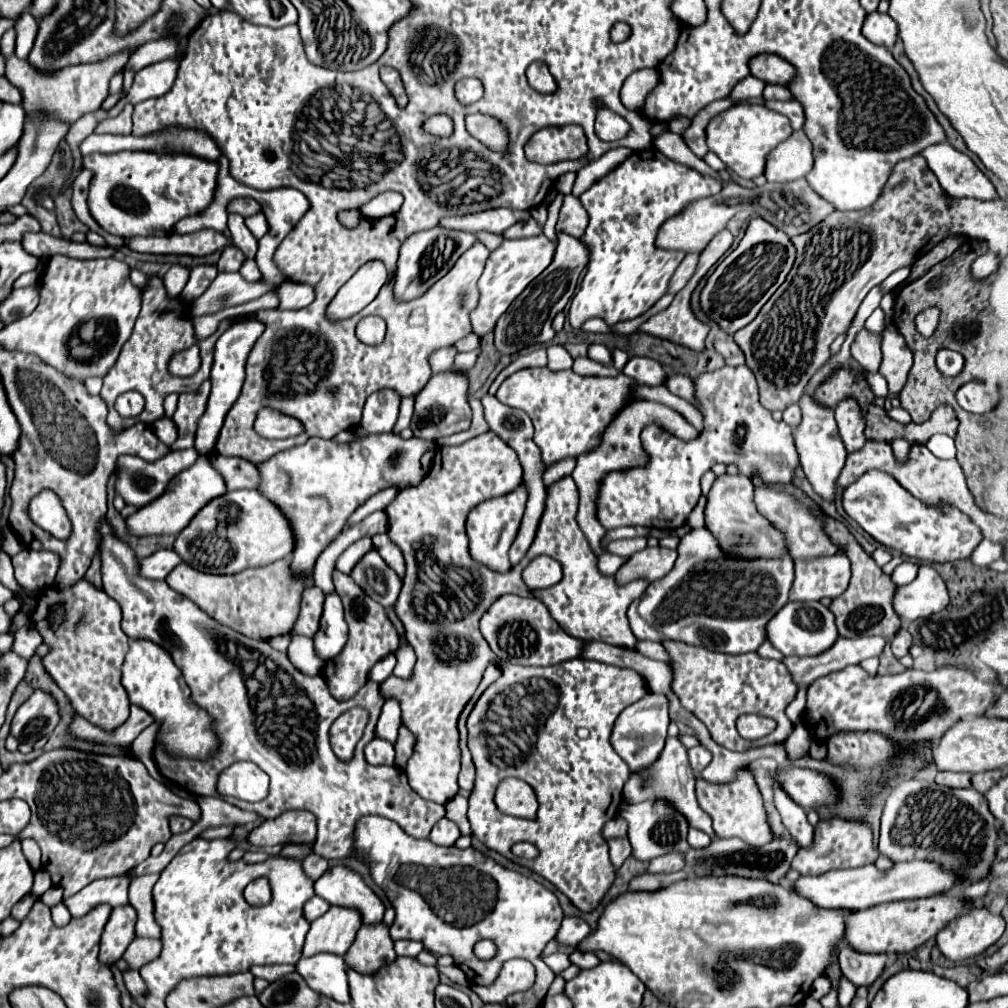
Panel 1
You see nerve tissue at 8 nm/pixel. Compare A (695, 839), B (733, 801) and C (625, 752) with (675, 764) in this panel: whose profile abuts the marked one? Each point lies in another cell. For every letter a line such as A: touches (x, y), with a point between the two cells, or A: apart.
A: touches (703, 831)
B: touches (704, 810)
C: touches (654, 761)

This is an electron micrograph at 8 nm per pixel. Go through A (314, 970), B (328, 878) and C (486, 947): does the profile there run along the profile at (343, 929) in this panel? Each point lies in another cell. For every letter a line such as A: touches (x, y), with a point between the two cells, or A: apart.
A: touches (322, 952)
B: touches (352, 908)
C: apart

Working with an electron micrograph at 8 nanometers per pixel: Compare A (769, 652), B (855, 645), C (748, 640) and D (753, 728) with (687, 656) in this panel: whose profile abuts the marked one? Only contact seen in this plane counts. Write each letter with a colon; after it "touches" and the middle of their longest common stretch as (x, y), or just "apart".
A: touches (768, 658)
B: touches (789, 673)
C: touches (708, 648)
D: touches (754, 714)

